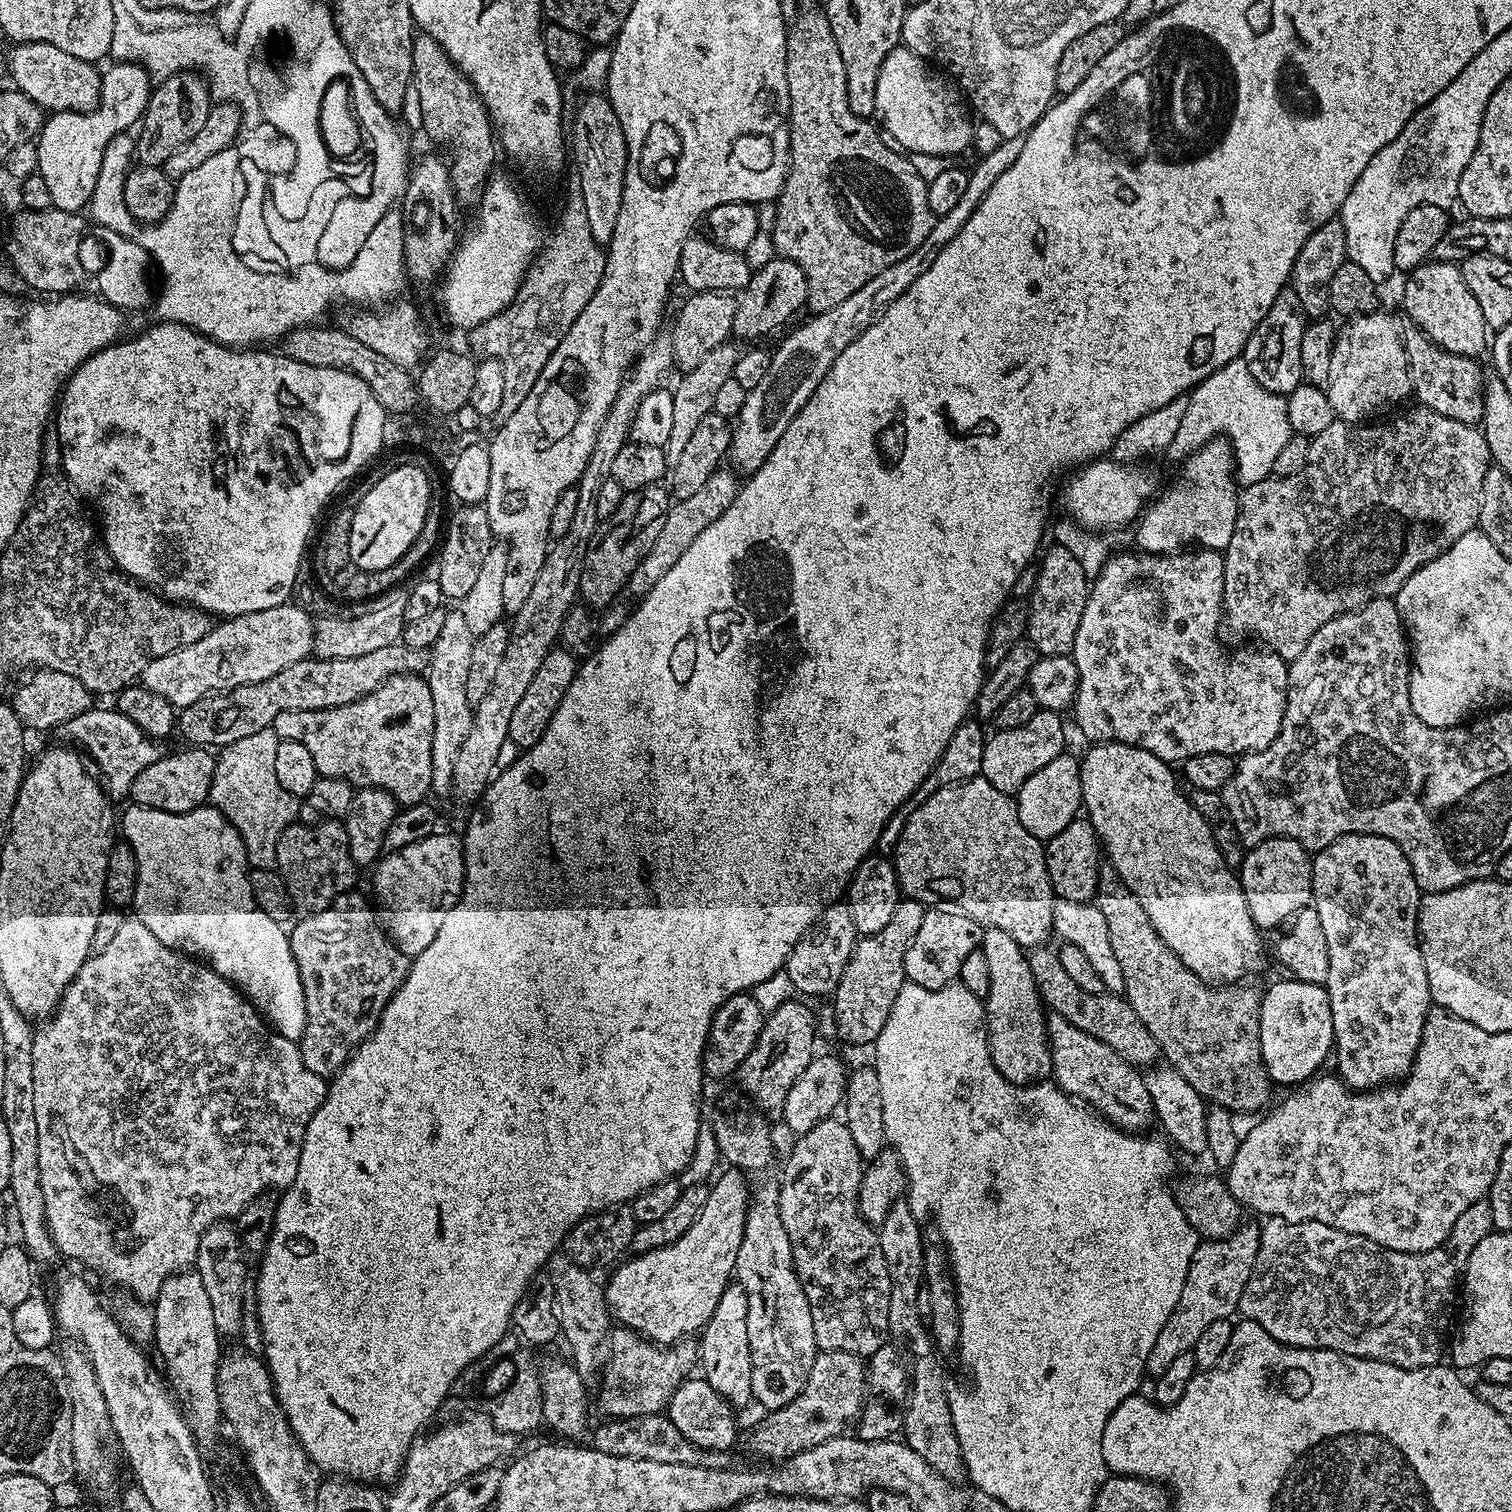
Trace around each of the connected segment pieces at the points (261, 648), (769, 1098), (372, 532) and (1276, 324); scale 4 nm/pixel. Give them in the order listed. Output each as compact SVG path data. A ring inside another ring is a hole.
M295 602L279 604L270 610L254 610L250 614L229 616L221 619L206 634L206 638L198 638L198 642L190 642L190 646L182 646L170 654L162 654L162 658L154 658L150 666L146 666L142 677L144 687L154 690L154 694L162 694L166 702L179 710L211 696L213 692L229 692L243 684L266 682L266 678L274 678L278 670L286 670L286 666L294 666L294 662L302 662L313 655L316 642L314 620L309 613L301 610Z
M793 998L779 1006L778 1010L767 1013L762 1034L758 1034L754 1050L748 1055L746 1062L742 1062L735 1075L735 1079L740 1080L741 1086L744 1087L745 1094L752 1096L751 1103L765 1114L783 1113L790 1086L794 1086L802 1070L806 1070L806 1066L810 1066L814 1059L812 1047L818 1043L817 1017L813 1009L810 1010L799 1002L804 1003Z
M419 463L404 464L401 468L392 468L381 480L376 480L368 488L368 493L352 508L350 522L350 564L353 569L365 572L366 570L386 570L386 566L394 566L406 550L410 550L412 543L418 538L426 518L430 515L428 503L432 500L432 488L428 477Z
M1290 286L1284 287L1278 298L1274 298L1270 310L1266 310L1266 318L1262 318L1254 334L1250 334L1242 353L1250 374L1261 387L1286 398L1304 380L1302 334L1305 323L1306 317L1298 294Z

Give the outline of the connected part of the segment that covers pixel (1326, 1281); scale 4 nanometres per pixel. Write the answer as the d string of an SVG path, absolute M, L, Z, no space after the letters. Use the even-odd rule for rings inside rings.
M1273 1216L1263 1223L1261 1232L1256 1225L1244 1222L1224 1239L1201 1241L1191 1259L1178 1306L1166 1326L1162 1326L1162 1334L1158 1334L1158 1342L1154 1342L1154 1350L1148 1355L1149 1377L1160 1376L1178 1354L1192 1351L1210 1322L1235 1317L1238 1306L1243 1319L1262 1326L1272 1340L1294 1348L1330 1349L1344 1356L1402 1366L1408 1371L1443 1359L1452 1312L1458 1304L1458 1265L1447 1250L1443 1247L1429 1252L1390 1250L1317 1220L1290 1222Z

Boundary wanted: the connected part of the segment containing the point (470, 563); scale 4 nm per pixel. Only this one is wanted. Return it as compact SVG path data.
M460 504L449 520L446 520L446 527L442 532L442 543L438 548L440 565L434 572L434 578L442 590L445 601L459 602L470 594L470 589L475 586L479 577L480 567L486 559L486 554L490 554L494 543L494 525L488 517L488 509L481 504Z

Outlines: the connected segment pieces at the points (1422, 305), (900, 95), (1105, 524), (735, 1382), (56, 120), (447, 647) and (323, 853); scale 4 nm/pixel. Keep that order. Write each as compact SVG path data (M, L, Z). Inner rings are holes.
M1429 259L1407 273L1404 284L1404 312L1411 323L1423 330L1435 344L1442 346L1450 354L1479 357L1479 352L1489 347L1490 329L1482 318L1482 309L1470 294L1470 286L1462 278L1455 263Z
M903 46L890 50L890 54L886 54L886 62L882 62L882 70L878 70L876 116L882 128L884 123L883 131L908 154L917 152L951 158L958 155L964 147L967 149L972 142L974 120L959 87L947 75L937 71L927 60L923 60L921 56Z
M1101 458L1075 469L1067 480L1064 508L1068 512L1065 513L1081 527L1099 534L1107 533L1107 528L1131 525L1154 496L1152 476L1139 463L1119 464L1117 460Z
M729 1283L722 1290L722 1298L718 1298L718 1306L714 1306L714 1314L710 1314L707 1324L704 1325L698 1336L698 1364L704 1372L702 1379L710 1382L718 1394L726 1403L731 1404L733 1409L741 1410L747 1404L753 1403L752 1399L752 1363L750 1362L750 1337L746 1334L746 1290L738 1283Z
M116 62L111 66L113 68L109 72L105 71L100 77L102 90L95 110L92 112L51 113L35 137L34 143L38 150L36 170L46 182L47 189L50 190L52 207L58 210L83 213L91 205L94 186L98 182L98 174L102 170L102 154L106 150L106 146L110 146L110 138L114 138L119 132L128 132L132 130L132 127L135 129L141 123L148 99L152 97L154 80L141 64Z
M459 610L449 611L446 626L438 633L438 642L430 649L426 660L426 679L430 698L434 698L434 750L432 751L432 792L448 796L452 790L454 758L470 734L474 705L466 698L466 673L470 671L470 650L474 650L472 631L466 626Z
M339 820L321 824L289 824L278 838L276 868L288 885L288 896L301 913L326 910L338 897L353 891L358 866L350 854L346 830Z

